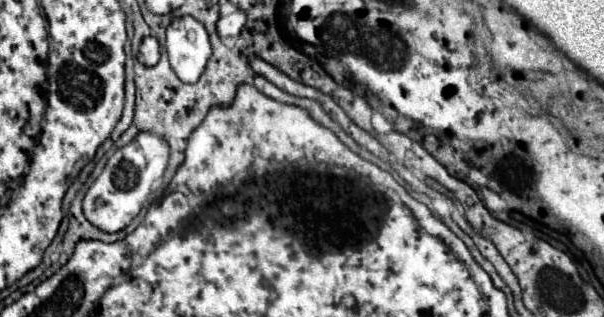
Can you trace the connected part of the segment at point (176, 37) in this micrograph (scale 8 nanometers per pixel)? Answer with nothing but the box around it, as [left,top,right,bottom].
[167,16,211,82]

